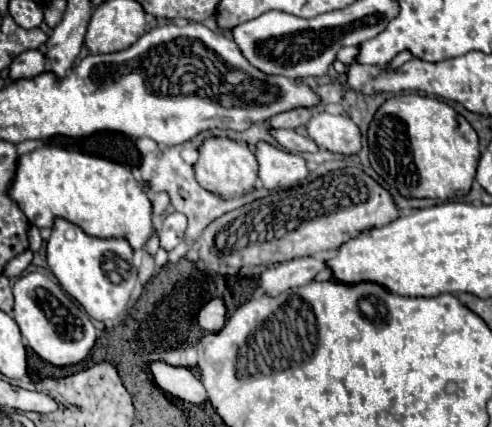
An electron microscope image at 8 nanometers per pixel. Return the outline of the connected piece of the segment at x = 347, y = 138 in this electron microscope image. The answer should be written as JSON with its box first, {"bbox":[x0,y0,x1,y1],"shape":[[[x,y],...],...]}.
{"bbox":[306,112,360,156],"shape":[[[318,112],[310,118],[306,128],[320,148],[346,156],[360,152],[360,128],[348,116]]]}

